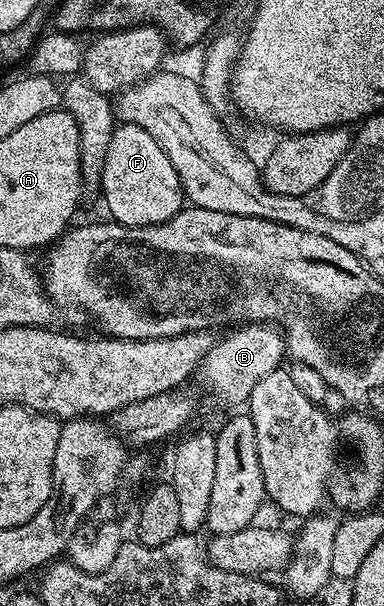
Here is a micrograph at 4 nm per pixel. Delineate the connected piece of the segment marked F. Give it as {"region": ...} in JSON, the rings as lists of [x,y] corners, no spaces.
{"region":[[[122,122],[114,126],[111,145],[107,145],[107,161],[103,161],[100,194],[105,195],[108,218],[124,227],[159,225],[183,210],[179,173],[175,173],[171,157],[159,149],[159,141],[138,123]]]}

